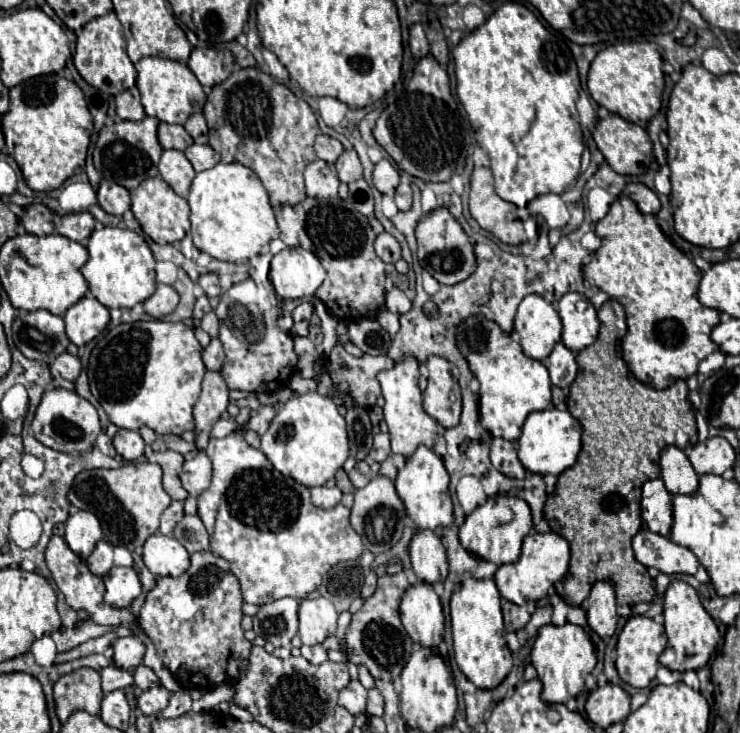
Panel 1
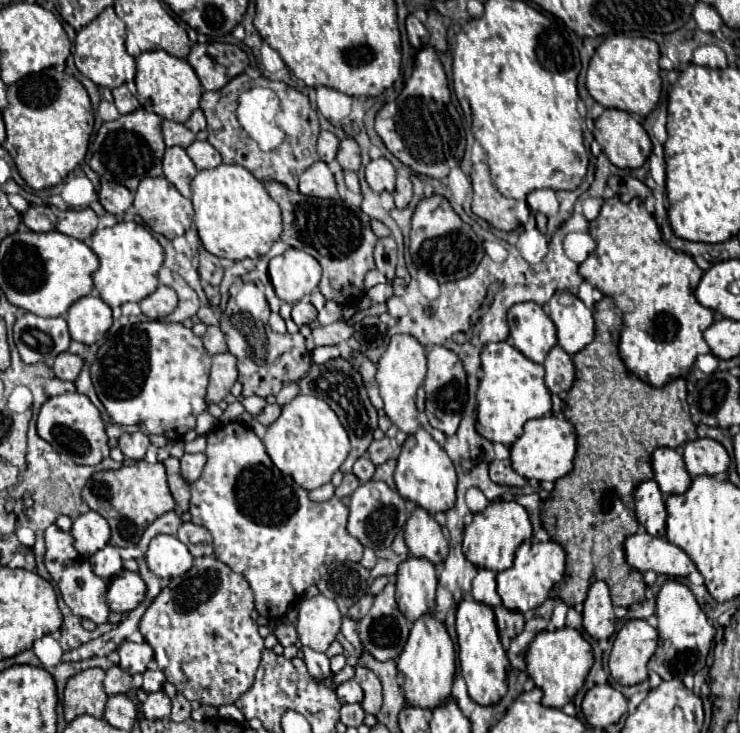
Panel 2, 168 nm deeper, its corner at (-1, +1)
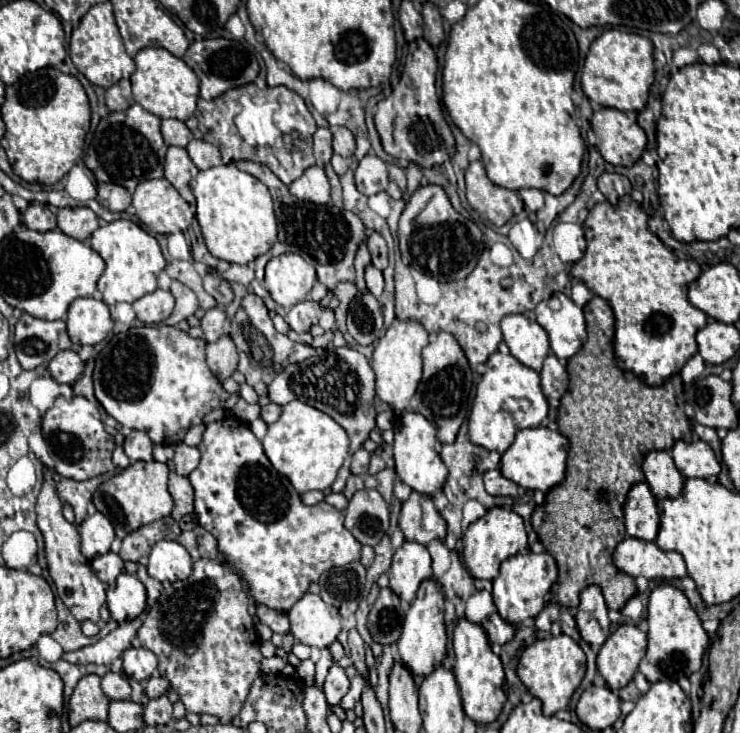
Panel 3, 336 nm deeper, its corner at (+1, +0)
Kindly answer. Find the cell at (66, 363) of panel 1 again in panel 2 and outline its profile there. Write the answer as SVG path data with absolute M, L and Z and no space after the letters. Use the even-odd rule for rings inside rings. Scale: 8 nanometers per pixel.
M64 352L64 354L60 354L60 356L56 358L52 370L54 370L56 378L74 382L74 380L78 378L80 370L82 370L82 364L84 364L84 362L82 362L80 356L76 356L76 354L72 354L72 352Z

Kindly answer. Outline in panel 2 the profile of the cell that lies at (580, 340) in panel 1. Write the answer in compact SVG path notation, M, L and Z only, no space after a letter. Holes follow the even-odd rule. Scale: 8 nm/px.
M554 296L548 302L548 316L556 326L558 346L570 356L580 352L594 338L594 318L592 310L584 306L584 302L574 300L570 306L560 306Z

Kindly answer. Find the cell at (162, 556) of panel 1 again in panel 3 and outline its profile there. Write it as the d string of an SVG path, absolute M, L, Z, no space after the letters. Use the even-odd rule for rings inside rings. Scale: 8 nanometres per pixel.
M162 539L158 541L148 557L148 573L158 581L180 581L192 573L192 557L178 543Z

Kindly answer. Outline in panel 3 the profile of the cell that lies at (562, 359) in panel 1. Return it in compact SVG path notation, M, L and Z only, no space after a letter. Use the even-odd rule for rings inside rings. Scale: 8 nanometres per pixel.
M550 353L544 359L540 377L542 377L542 391L548 399L560 399L568 389L568 371L554 353Z

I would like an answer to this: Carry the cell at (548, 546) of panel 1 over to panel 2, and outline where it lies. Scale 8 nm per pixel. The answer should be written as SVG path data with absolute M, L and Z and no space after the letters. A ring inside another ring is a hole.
M528 540L524 542L514 556L514 564L512 568L498 572L496 582L498 582L498 594L502 598L504 608L508 610L520 610L522 614L528 610L536 610L546 598L550 588L562 580L564 576L564 550L560 544L556 542L536 542L536 540Z

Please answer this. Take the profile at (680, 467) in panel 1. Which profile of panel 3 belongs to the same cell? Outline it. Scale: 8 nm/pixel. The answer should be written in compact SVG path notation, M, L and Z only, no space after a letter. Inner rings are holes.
M650 451L642 463L642 469L654 497L666 499L678 497L682 493L684 477L668 451Z

